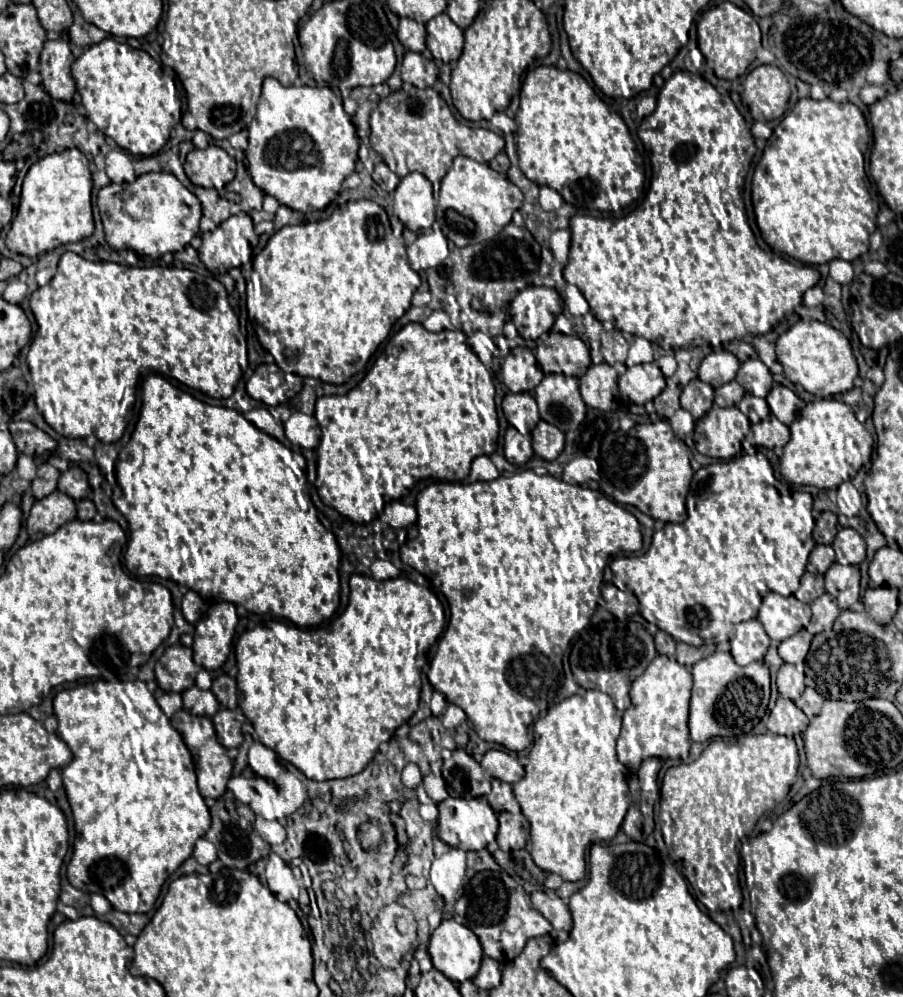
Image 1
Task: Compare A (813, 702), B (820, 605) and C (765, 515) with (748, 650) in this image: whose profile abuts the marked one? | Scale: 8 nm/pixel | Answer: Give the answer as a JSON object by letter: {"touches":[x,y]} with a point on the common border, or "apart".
{"A":"apart","B":"apart","C":{"touches":[746,620]}}

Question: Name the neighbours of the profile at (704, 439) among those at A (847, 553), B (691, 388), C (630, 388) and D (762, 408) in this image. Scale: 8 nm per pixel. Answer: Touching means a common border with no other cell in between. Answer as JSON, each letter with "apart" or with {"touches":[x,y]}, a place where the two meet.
{"A":"apart","B":{"touches":[704,413]},"C":"apart","D":{"touches":[744,414]}}

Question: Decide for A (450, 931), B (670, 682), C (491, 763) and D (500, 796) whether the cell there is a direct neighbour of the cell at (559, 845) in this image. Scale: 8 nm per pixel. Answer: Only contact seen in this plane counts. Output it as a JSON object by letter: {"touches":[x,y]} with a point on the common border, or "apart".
{"A":"apart","B":{"touches":[620,729]},"C":{"touches":[523,776]},"D":{"touches":[516,799]}}

